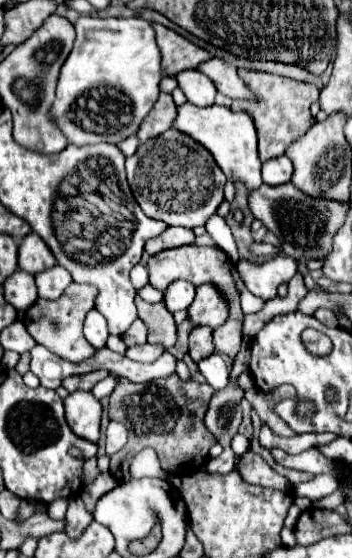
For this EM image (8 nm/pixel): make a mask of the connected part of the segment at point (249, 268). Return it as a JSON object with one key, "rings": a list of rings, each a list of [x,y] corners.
{"rings":[[[279,254],[263,264],[255,264],[249,258],[241,258],[237,262],[237,272],[249,292],[263,300],[271,300],[277,296],[278,286],[288,283],[297,274],[297,260],[287,254]]]}

